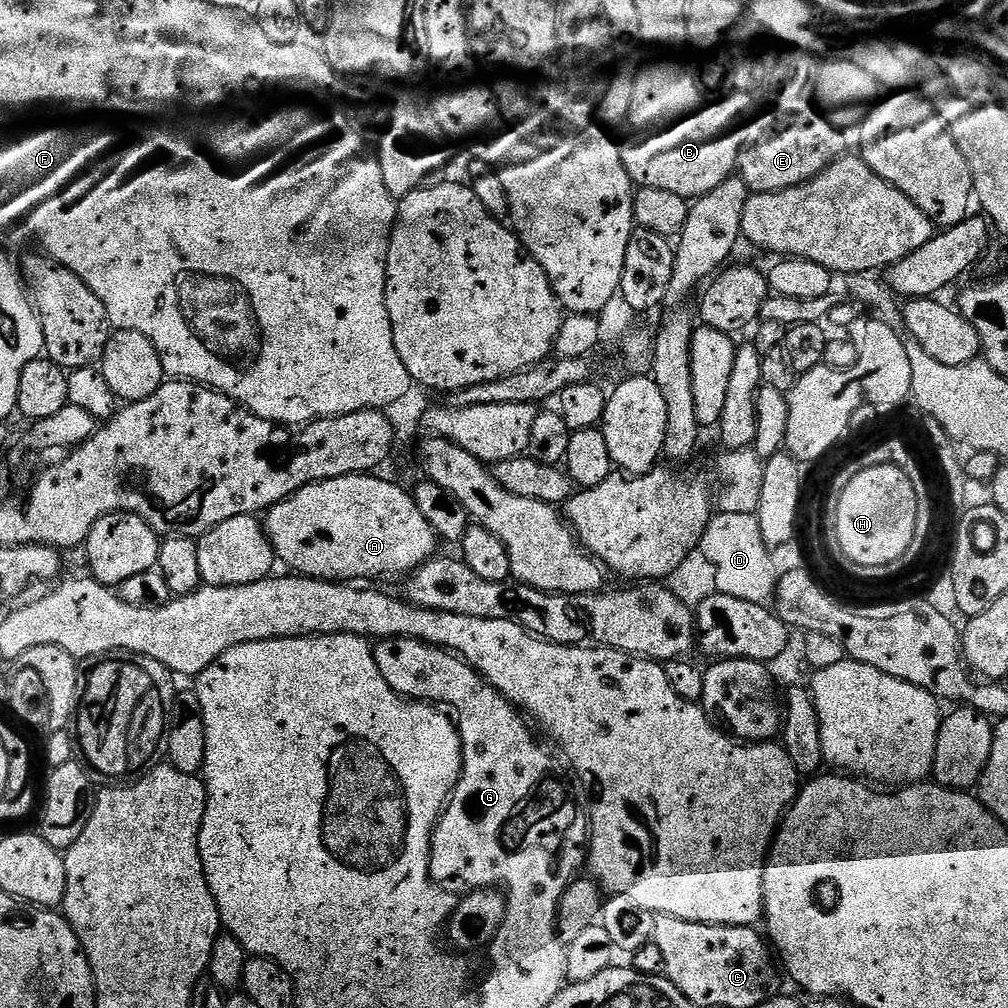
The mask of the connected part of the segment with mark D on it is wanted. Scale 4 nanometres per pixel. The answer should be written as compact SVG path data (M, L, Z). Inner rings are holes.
M730 513L713 515L712 520L707 524L706 534L703 535L699 549L716 568L716 584L714 586L717 591L730 594L731 597L742 598L743 601L751 601L754 604L767 603L775 595L780 570L777 570L772 558L773 553L762 538L755 515Z

